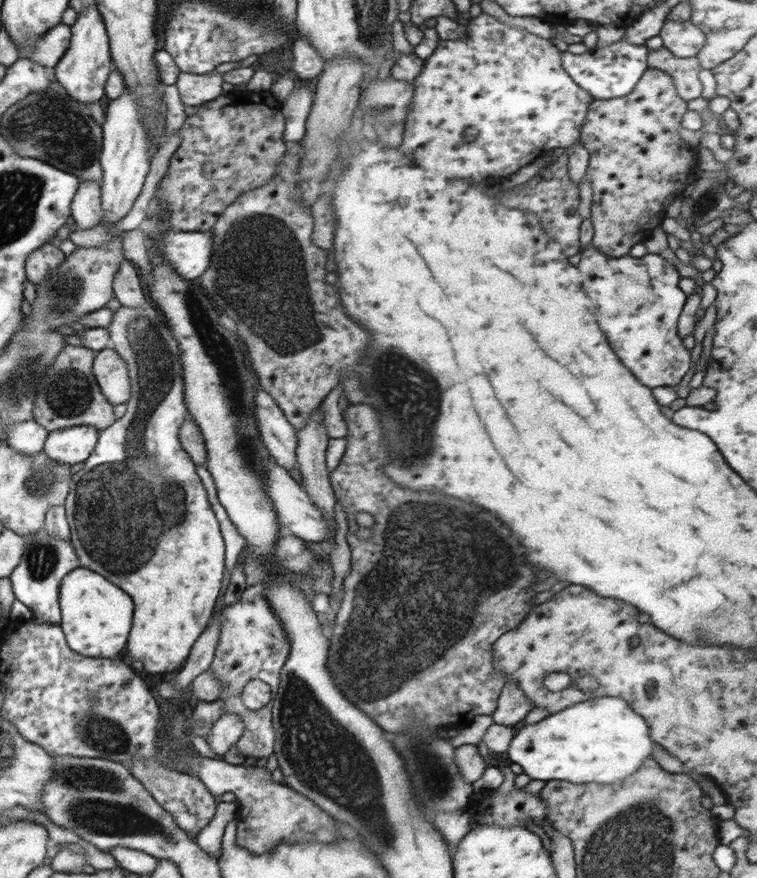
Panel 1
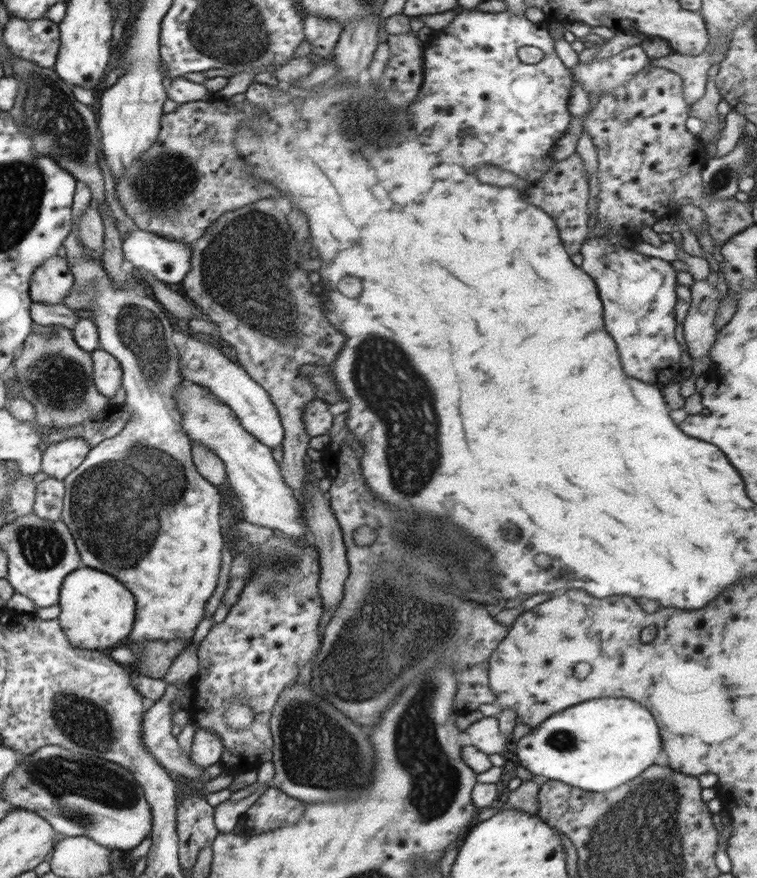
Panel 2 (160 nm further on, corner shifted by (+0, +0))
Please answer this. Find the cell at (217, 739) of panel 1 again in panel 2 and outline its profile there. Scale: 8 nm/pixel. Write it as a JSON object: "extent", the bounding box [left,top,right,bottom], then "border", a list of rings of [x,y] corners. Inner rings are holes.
{"extent":[191,728,223,768],"border":[[[198,728],[191,747],[191,761],[195,766],[208,768],[220,762],[223,750],[223,742],[217,734]]]}

